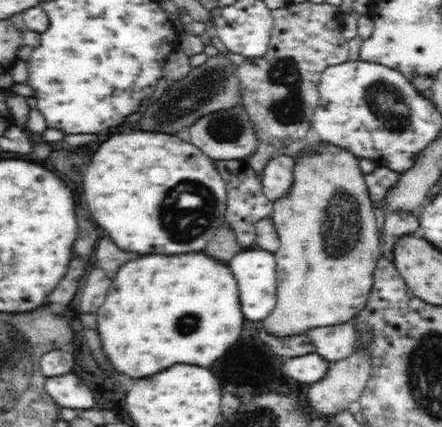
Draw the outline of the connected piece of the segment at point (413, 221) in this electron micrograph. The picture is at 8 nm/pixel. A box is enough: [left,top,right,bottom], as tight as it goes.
[382,212,419,262]

